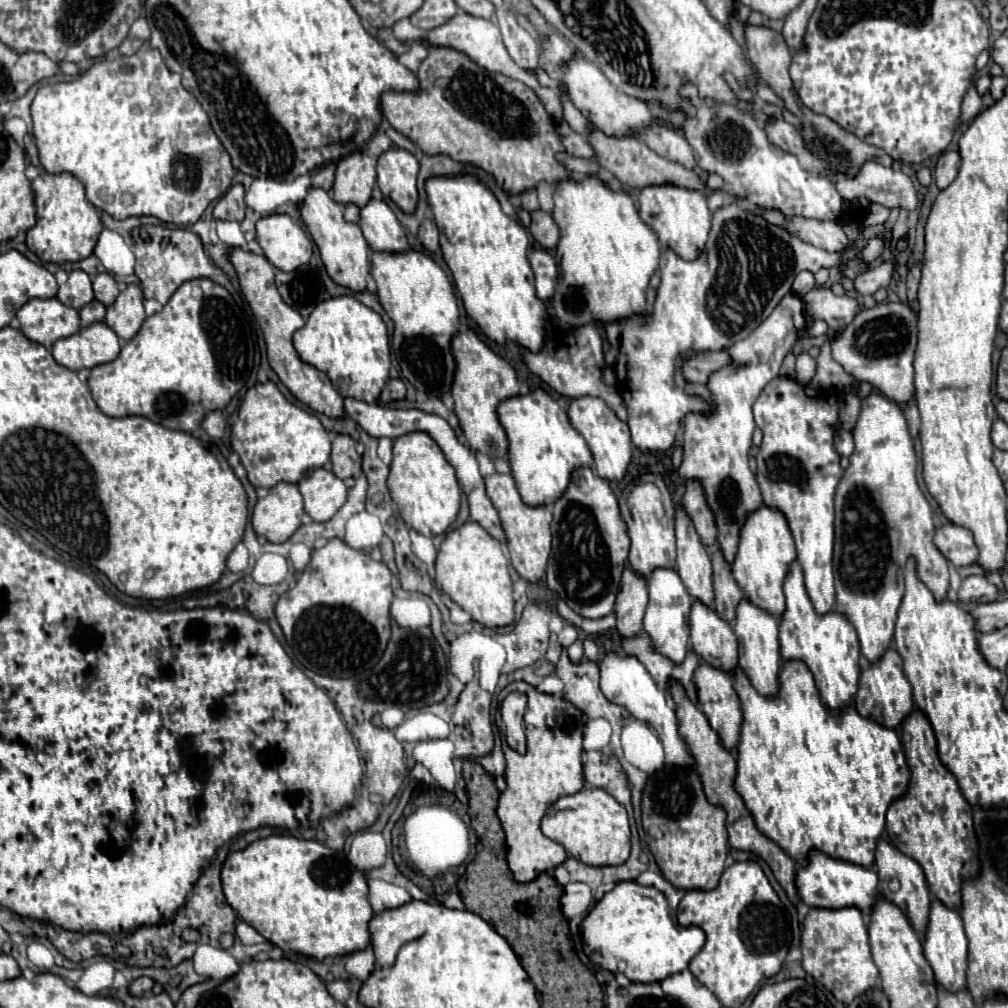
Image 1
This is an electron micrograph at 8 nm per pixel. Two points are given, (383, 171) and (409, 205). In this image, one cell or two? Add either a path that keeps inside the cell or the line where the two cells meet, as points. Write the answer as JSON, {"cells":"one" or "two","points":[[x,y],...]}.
{"cells":"one","points":[[393,171]]}

